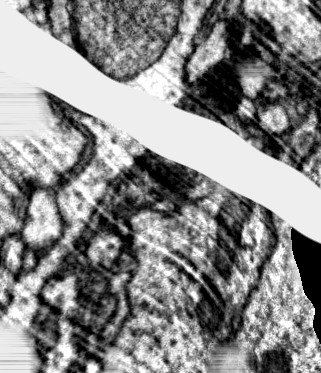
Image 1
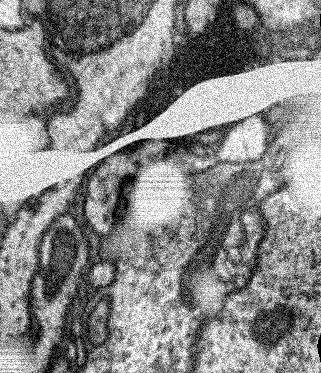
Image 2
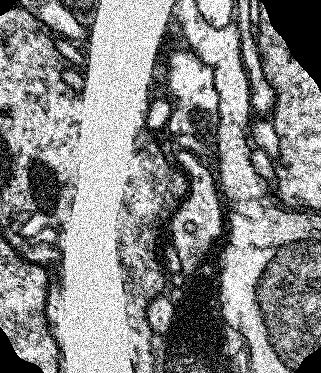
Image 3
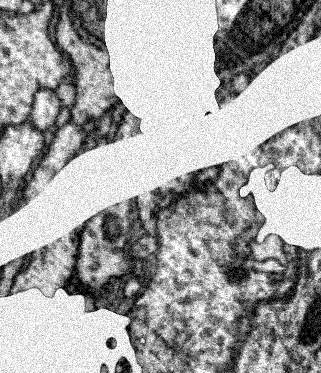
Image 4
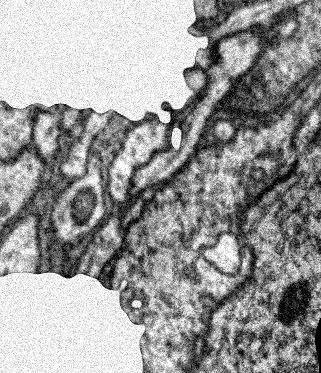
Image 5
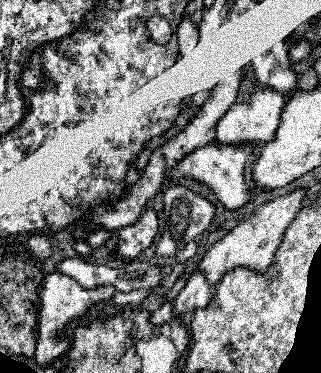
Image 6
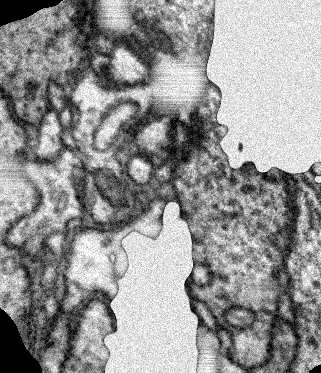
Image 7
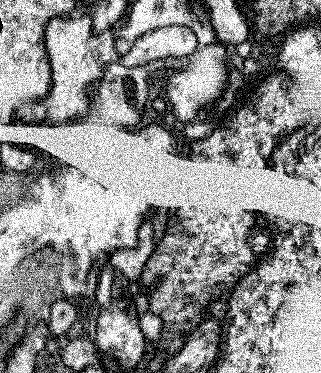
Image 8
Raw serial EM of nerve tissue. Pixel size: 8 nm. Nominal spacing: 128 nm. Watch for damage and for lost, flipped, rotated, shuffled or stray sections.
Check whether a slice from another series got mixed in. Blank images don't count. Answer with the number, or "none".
none

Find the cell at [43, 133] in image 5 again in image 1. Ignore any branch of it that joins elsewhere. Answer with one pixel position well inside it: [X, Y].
[13, 249]

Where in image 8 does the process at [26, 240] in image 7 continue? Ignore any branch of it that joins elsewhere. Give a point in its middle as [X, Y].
[80, 58]

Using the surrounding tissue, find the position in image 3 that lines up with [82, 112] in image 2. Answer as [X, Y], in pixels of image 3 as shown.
[244, 200]

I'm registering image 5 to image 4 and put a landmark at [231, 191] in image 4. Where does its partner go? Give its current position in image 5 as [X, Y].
[194, 197]

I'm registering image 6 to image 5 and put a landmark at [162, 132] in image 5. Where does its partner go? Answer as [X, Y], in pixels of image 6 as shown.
[100, 254]

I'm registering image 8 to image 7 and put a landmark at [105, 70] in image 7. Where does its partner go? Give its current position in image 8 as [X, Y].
[173, 3]

